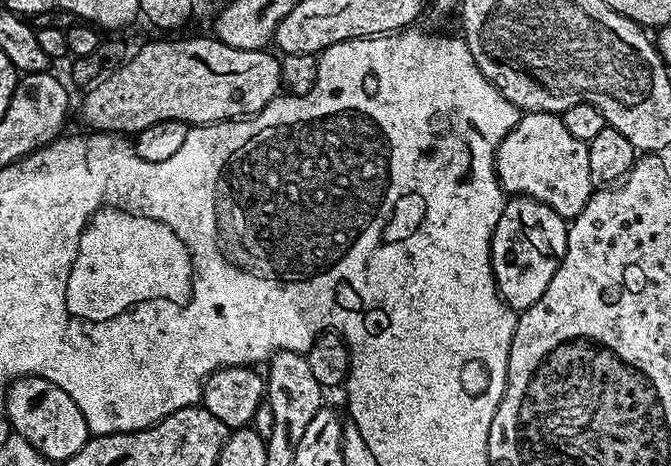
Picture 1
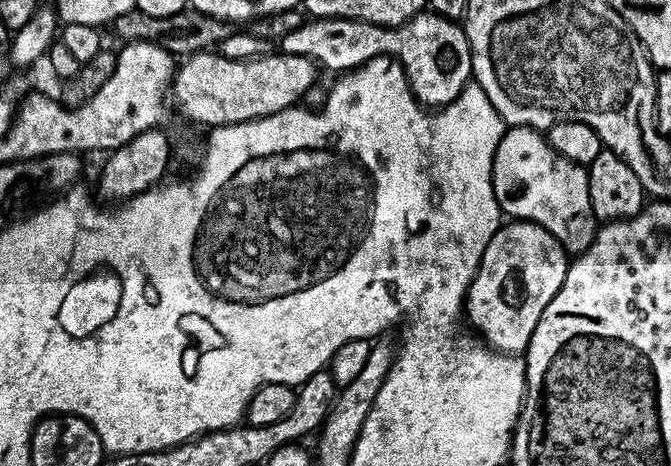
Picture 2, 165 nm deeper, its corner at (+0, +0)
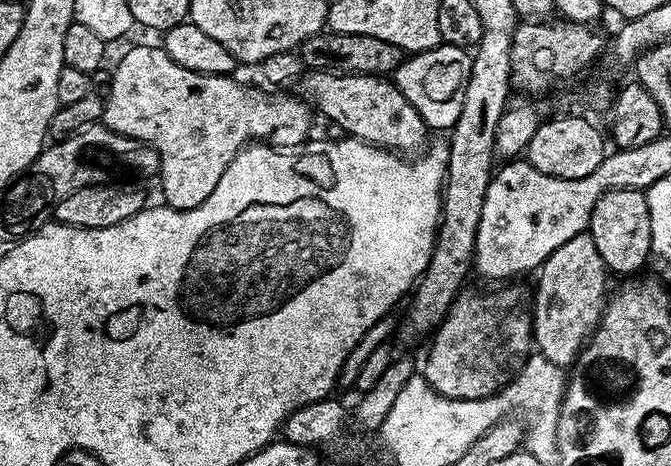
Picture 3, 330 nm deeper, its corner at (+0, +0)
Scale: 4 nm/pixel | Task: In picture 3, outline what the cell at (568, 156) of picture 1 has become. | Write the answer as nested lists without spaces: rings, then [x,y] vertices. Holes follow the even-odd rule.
[[[583,232],[570,238],[570,242],[564,243],[563,246],[558,246],[558,250],[550,254],[548,261],[540,265],[539,276],[540,281],[536,284],[536,305],[530,308],[535,347],[550,362],[559,366],[571,365],[579,356],[588,337],[595,332],[600,316],[604,313],[606,303],[604,291],[608,288],[610,273],[602,262],[602,254],[598,254],[598,246],[594,246],[594,238],[588,232]]]

